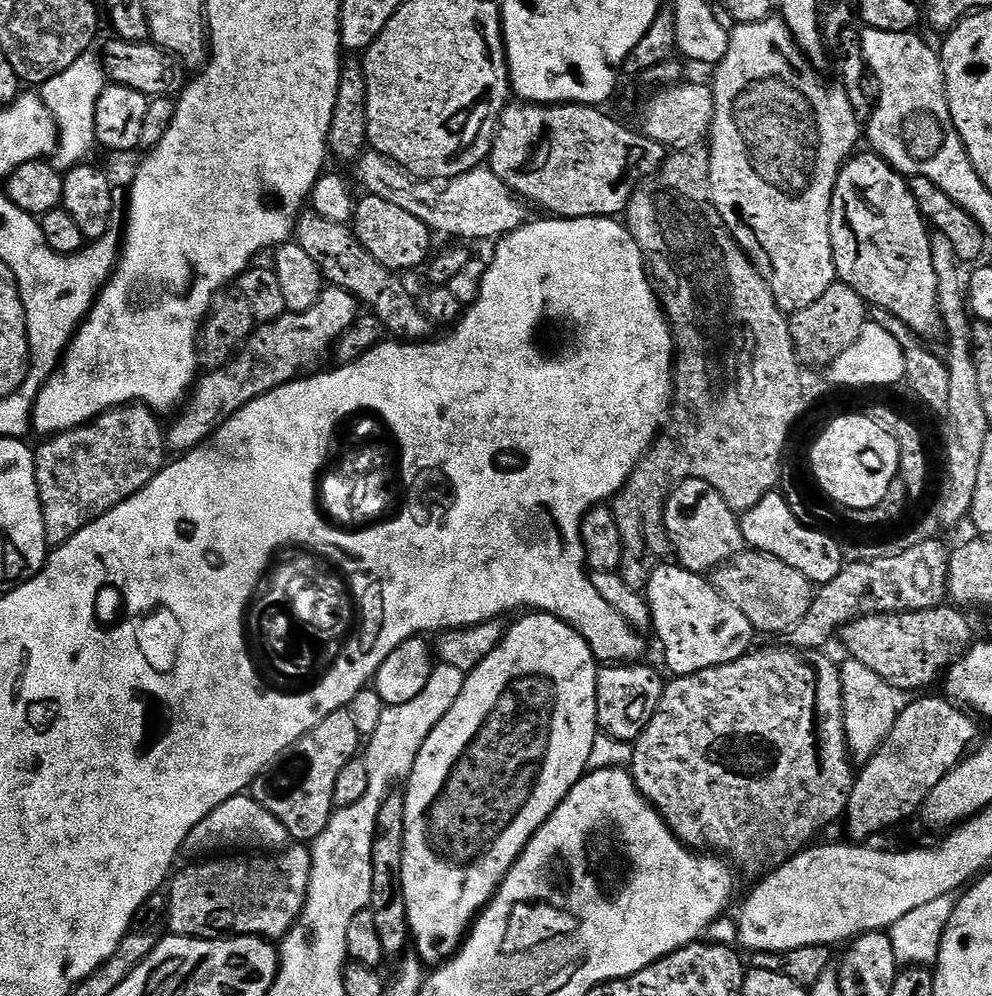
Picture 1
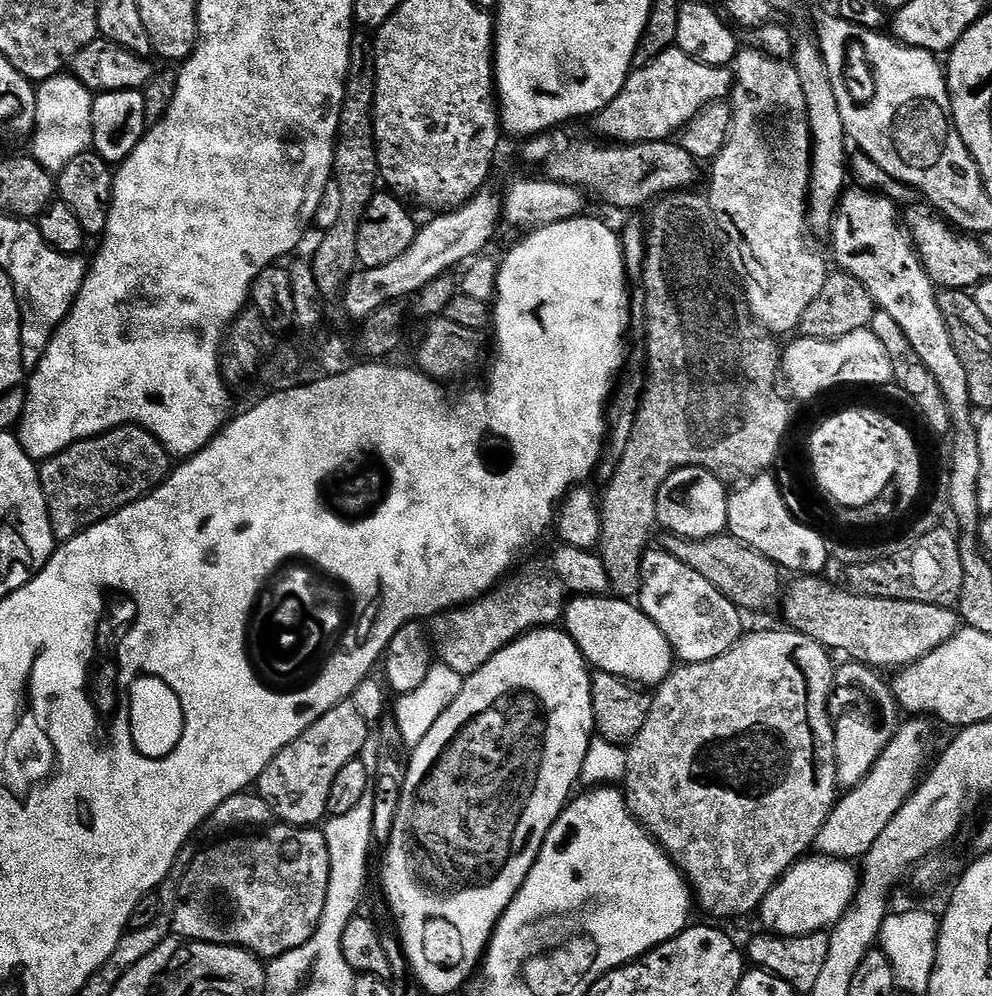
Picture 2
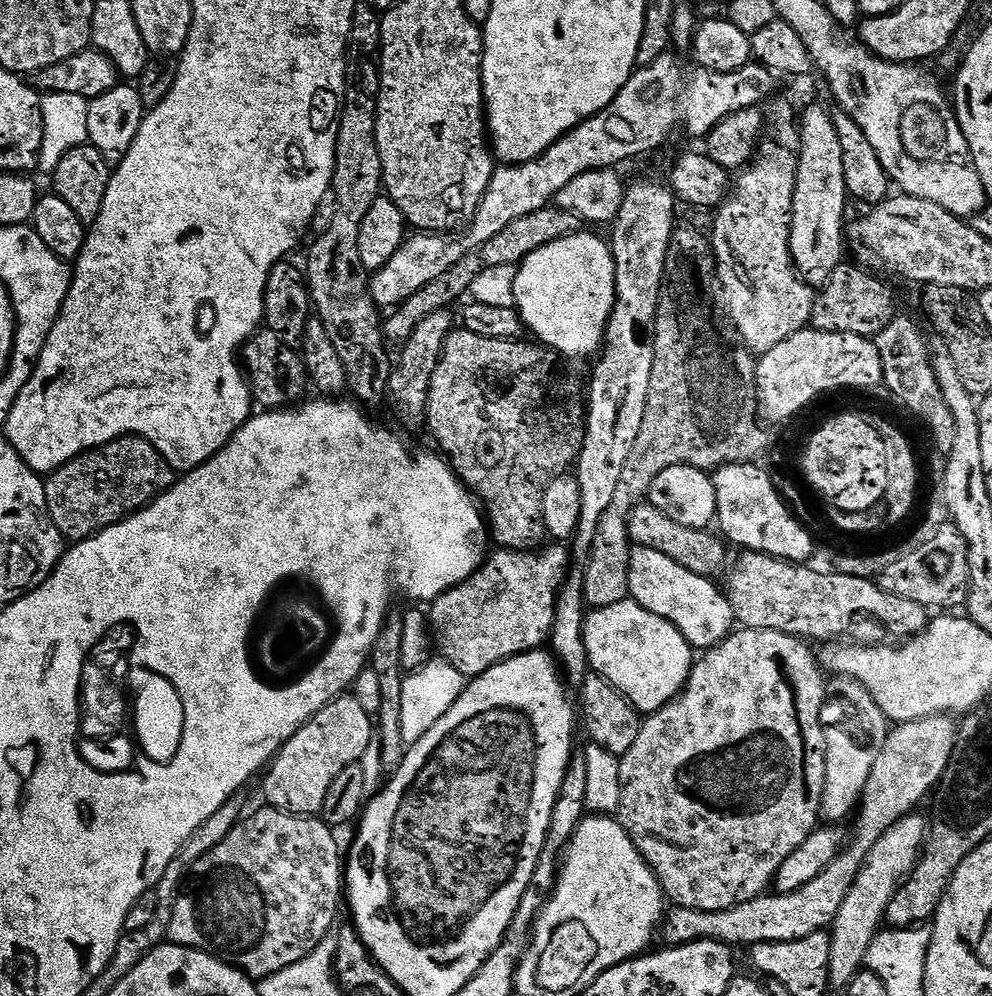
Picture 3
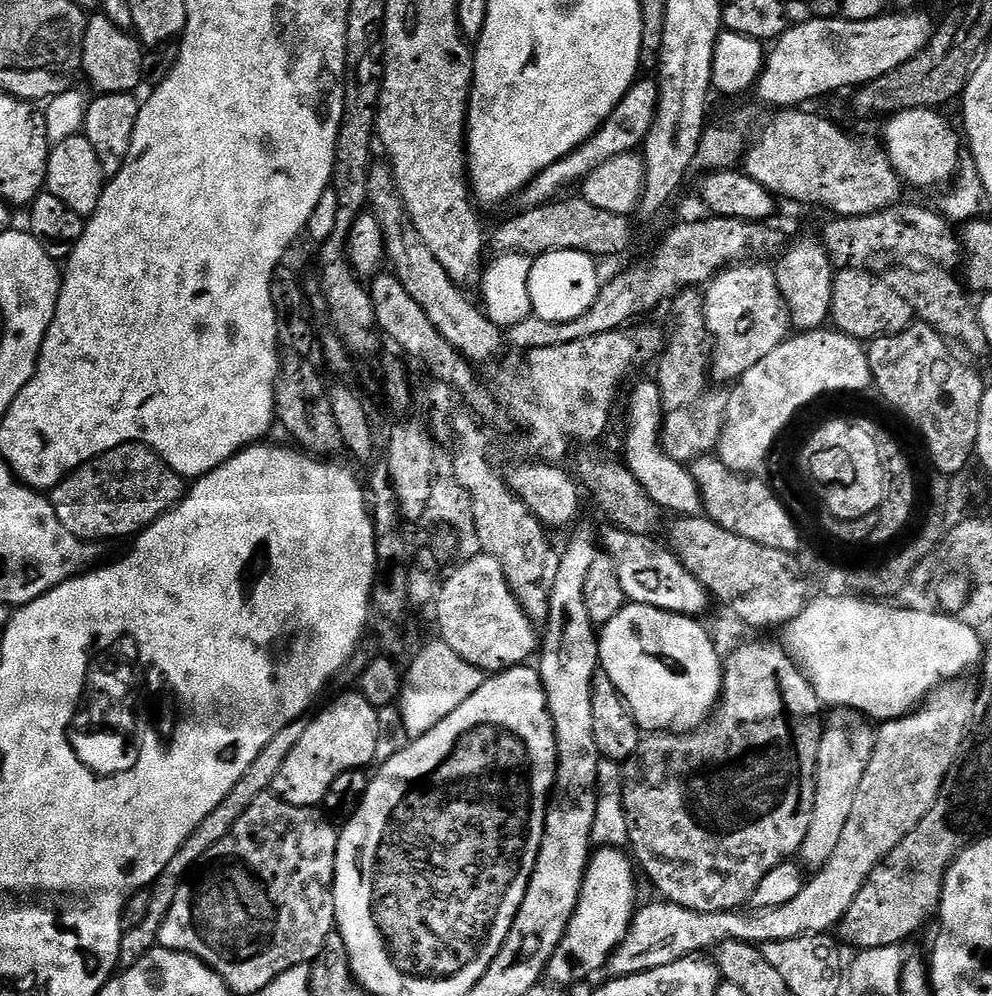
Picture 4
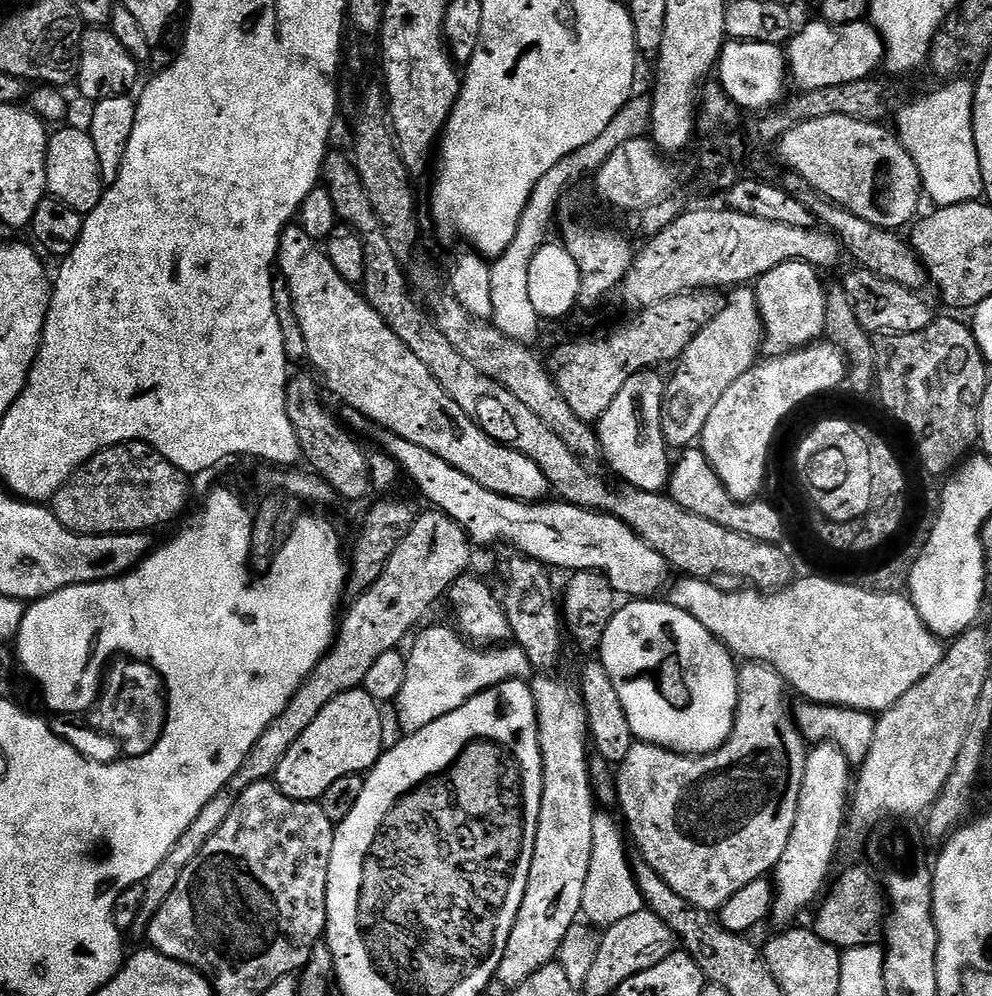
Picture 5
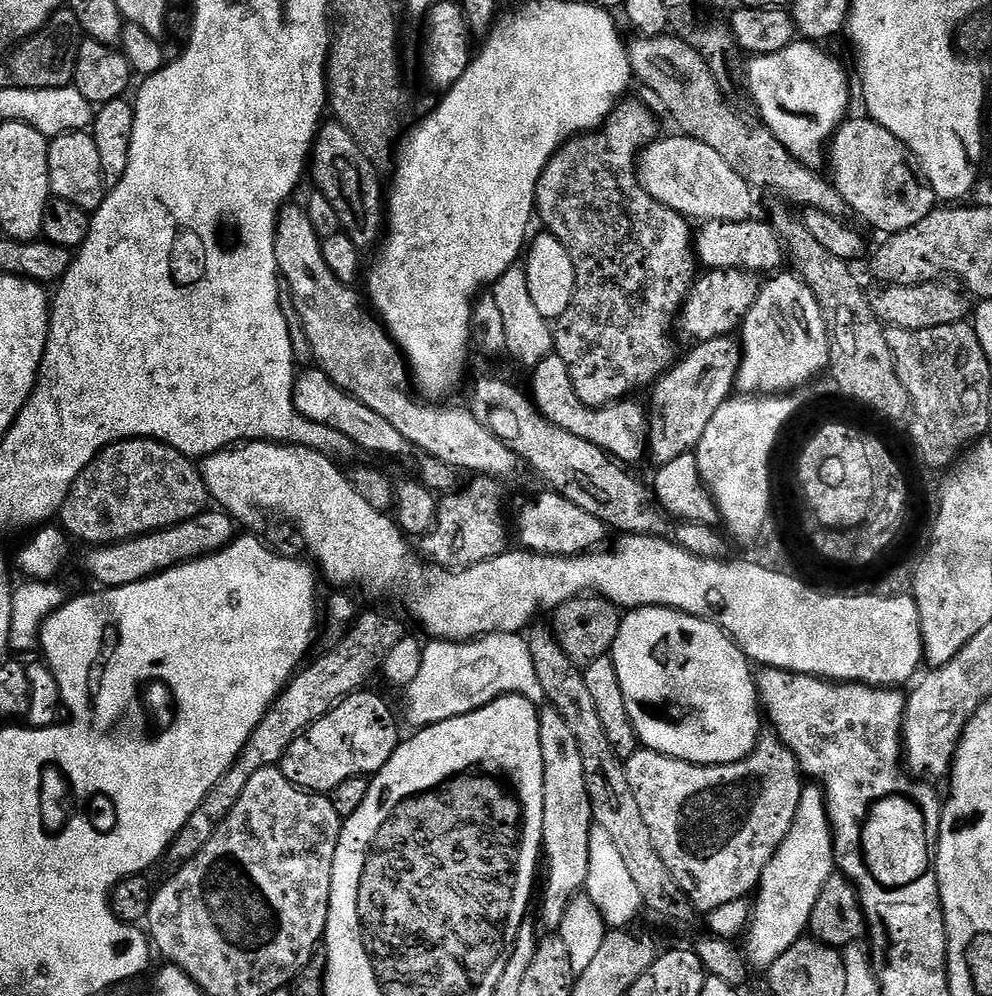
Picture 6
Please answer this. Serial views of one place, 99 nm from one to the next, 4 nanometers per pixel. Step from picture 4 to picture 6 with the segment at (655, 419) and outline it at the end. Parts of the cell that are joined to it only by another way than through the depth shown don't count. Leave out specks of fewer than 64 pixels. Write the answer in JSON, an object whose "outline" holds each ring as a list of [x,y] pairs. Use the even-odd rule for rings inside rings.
{"outline":[[[558,355],[542,358],[531,369],[532,392],[530,399],[536,409],[554,426],[562,430],[570,430],[578,438],[586,438],[594,446],[598,446],[625,466],[633,466],[640,459],[649,455],[648,429],[650,412],[636,401],[636,398],[619,400],[617,404],[608,404],[605,408],[591,408],[578,398],[578,390],[574,390],[574,382],[570,382],[570,370],[566,370],[566,362]]]}

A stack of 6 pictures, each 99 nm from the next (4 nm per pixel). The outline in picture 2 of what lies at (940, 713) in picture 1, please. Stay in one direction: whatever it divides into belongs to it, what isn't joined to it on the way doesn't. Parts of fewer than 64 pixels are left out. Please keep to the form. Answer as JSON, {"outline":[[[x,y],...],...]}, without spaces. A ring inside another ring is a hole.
{"outline":[[[908,718],[908,721],[897,727],[892,740],[882,750],[878,762],[858,782],[858,786],[847,789],[837,799],[831,814],[826,818],[822,830],[818,830],[818,838],[814,845],[815,851],[831,860],[859,861],[878,842],[882,830],[890,826],[890,818],[902,810],[902,806],[916,791],[929,767],[928,755],[932,752],[932,728],[927,719]]]}

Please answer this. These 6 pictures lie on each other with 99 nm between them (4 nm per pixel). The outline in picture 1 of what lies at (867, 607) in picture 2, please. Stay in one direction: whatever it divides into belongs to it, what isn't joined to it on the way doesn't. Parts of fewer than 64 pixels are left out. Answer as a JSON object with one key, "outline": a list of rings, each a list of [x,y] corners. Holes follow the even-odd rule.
{"outline":[[[956,606],[927,608],[917,612],[887,612],[860,616],[839,629],[838,640],[844,643],[847,655],[870,666],[878,678],[886,678],[901,694],[928,688],[960,659],[974,643],[972,624]]]}

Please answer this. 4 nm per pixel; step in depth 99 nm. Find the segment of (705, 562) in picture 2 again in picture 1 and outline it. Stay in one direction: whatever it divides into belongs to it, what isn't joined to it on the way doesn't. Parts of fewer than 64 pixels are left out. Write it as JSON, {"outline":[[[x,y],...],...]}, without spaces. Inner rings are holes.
{"outline":[[[755,550],[742,551],[733,560],[727,560],[711,573],[710,582],[730,606],[738,606],[738,610],[750,618],[757,633],[786,634],[806,618],[806,610],[810,610],[814,595],[814,586],[806,574],[798,574],[794,566],[786,566],[786,562]]]}

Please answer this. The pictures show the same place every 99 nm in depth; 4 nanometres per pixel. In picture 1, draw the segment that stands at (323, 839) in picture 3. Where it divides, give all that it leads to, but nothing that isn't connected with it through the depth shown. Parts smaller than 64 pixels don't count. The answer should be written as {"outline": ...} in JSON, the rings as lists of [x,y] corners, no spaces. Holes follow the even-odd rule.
{"outline":[[[296,842],[275,854],[252,854],[247,858],[249,860],[212,858],[207,862],[192,862],[189,868],[182,869],[180,873],[177,871],[171,877],[170,887],[167,889],[167,927],[172,927],[169,929],[175,935],[199,936],[202,940],[229,936],[263,936],[265,940],[282,941],[298,923],[304,909],[310,886],[312,853],[303,843]]]}

